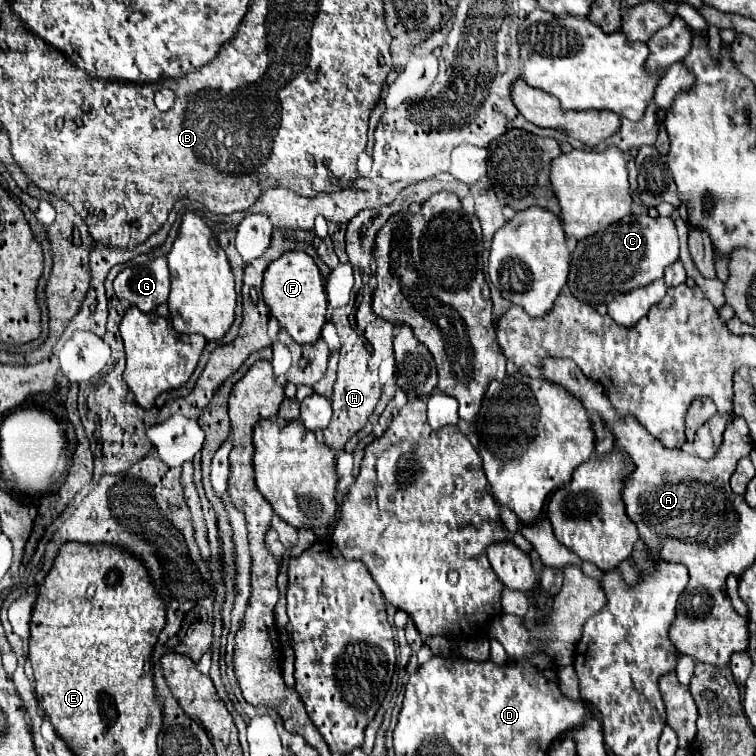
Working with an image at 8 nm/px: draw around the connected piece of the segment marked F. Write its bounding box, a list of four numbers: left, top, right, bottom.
[263,252,327,344]

